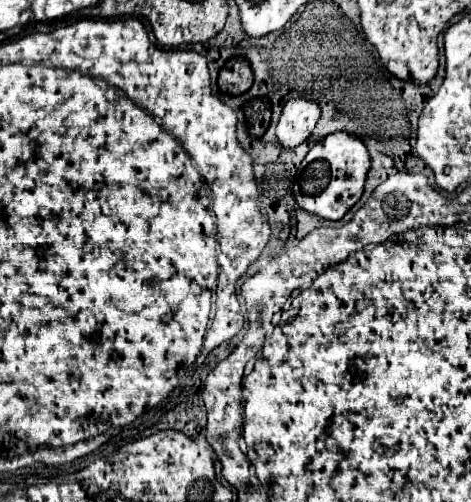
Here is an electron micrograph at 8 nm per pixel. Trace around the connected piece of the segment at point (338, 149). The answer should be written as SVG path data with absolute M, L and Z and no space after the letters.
M334 132L314 144L296 174L292 192L300 208L326 220L340 220L362 196L370 170L370 154L364 142L350 132Z

